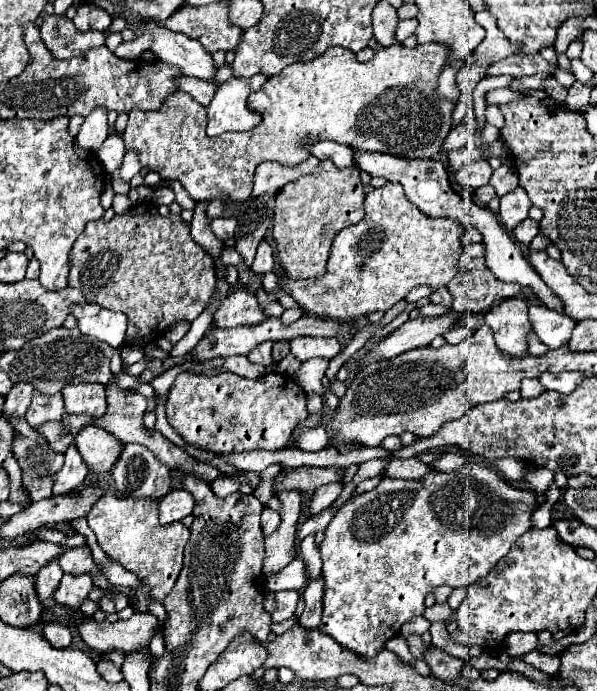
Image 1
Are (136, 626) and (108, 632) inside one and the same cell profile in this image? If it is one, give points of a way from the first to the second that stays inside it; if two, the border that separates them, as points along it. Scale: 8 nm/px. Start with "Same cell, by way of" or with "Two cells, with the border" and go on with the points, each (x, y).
Same cell, by way of (122, 633)

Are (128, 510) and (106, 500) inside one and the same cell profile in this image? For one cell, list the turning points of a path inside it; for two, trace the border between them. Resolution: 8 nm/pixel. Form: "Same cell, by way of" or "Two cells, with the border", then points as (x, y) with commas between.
Same cell, by way of (117, 507)

